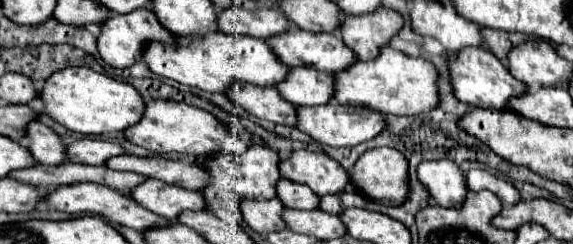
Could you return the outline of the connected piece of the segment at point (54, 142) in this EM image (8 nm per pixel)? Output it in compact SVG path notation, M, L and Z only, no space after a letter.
M30 121L26 127L26 149L30 155L34 155L36 163L46 165L58 165L64 161L64 143L62 139L42 125L40 121Z

